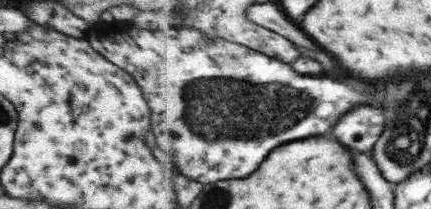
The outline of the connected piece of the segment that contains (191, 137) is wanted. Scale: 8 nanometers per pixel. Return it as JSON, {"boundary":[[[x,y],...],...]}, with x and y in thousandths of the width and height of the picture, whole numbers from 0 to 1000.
{"boundary":[[[265,91],[255,105],[241,105],[225,96],[211,120],[202,124],[195,163],[195,187],[204,196],[204,215],[225,244],[234,273],[241,273],[246,292],[271,311],[278,330],[285,330],[292,349],[306,364],[306,378],[316,392],[316,407],[325,421],[329,469],[339,488],[339,502],[348,526],[348,646],[357,665],[346,665],[353,708],[367,742],[376,742],[381,756],[397,751],[404,766],[418,828],[436,842],[450,866],[462,866],[478,885],[478,876],[501,876],[501,866],[515,866],[515,856],[552,856],[552,847],[575,847],[585,837],[603,780],[617,770],[617,751],[626,742],[626,722],[636,722],[640,703],[650,703],[654,684],[668,684],[668,675],[687,675],[687,665],[705,665],[705,656],[729,656],[729,646],[747,646],[747,636],[761,636],[780,589],[784,569],[831,512],[831,502],[849,502],[849,464],[826,435],[817,407],[803,407],[803,397],[789,397],[780,378],[761,378],[761,368],[729,368],[729,359],[687,349],[680,311],[668,297],[647,292],[643,278],[624,273],[622,258],[603,254],[599,239],[580,234],[566,215],[552,206],[524,196],[520,187],[497,187],[478,177],[478,163],[459,139],[408,129],[406,115],[387,105],[374,134],[364,144],[316,139],[297,105],[274,105]]]}

